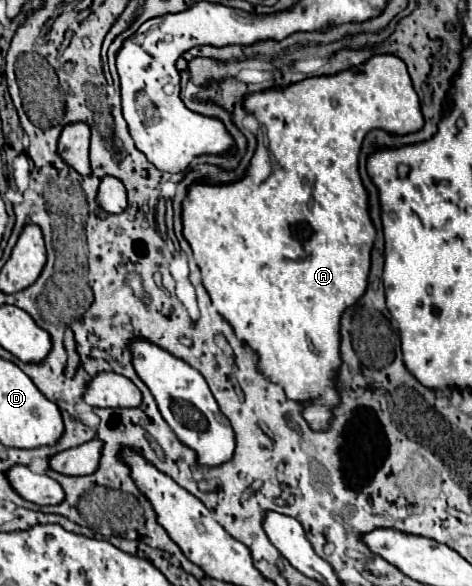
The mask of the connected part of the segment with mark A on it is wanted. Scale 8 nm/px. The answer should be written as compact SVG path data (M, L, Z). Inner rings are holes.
M380 55L372 57L368 63L362 65L360 71L342 71L332 77L310 77L300 83L290 85L288 89L270 89L262 93L252 93L246 97L244 107L260 121L260 129L256 133L258 147L256 155L250 161L248 175L234 183L234 185L222 185L222 187L210 187L210 185L192 185L188 191L188 197L184 201L182 221L184 221L184 237L188 239L196 263L202 271L202 283L212 299L212 305L222 315L222 319L232 327L236 337L240 337L258 357L258 371L268 379L284 387L286 397L290 401L296 401L302 409L302 417L308 421L308 425L314 431L328 431L330 421L334 419L334 407L340 403L340 393L334 387L334 373L342 365L340 357L340 319L344 311L354 305L368 287L368 271L370 271L370 249L374 241L374 227L368 217L368 195L360 181L358 173L358 155L362 141L368 131L372 129L384 129L390 135L408 135L416 133L424 125L424 117L420 111L418 95L414 93L410 75L406 71L404 61L398 61L398 57L392 55Z

